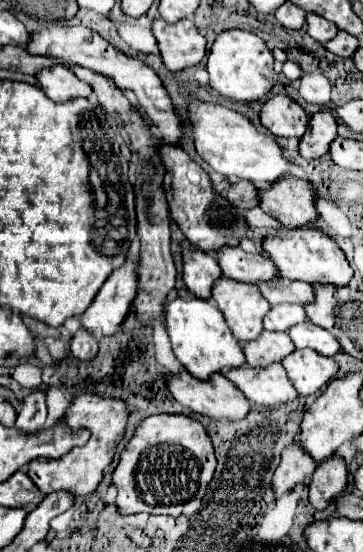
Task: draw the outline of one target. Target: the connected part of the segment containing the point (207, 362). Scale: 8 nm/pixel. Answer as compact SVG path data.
M170 299L166 305L166 329L174 355L186 367L186 371L200 381L208 381L214 373L226 373L246 363L242 345L232 341L232 333L228 333L228 325L224 325L224 315L220 309L216 309L212 299Z

